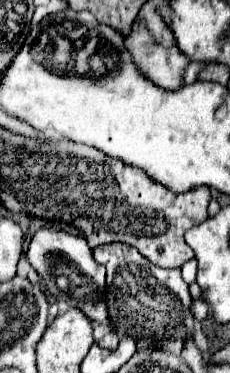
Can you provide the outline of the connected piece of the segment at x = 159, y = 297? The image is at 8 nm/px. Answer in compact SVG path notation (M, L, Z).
M124 243L96 247L94 259L108 269L106 303L114 327L136 337L140 343L138 349L144 345L164 347L166 351L180 355L184 337L194 325L192 297L188 293L188 285L182 281L180 269L156 267L148 263L148 259L144 259L134 247L124 247Z

